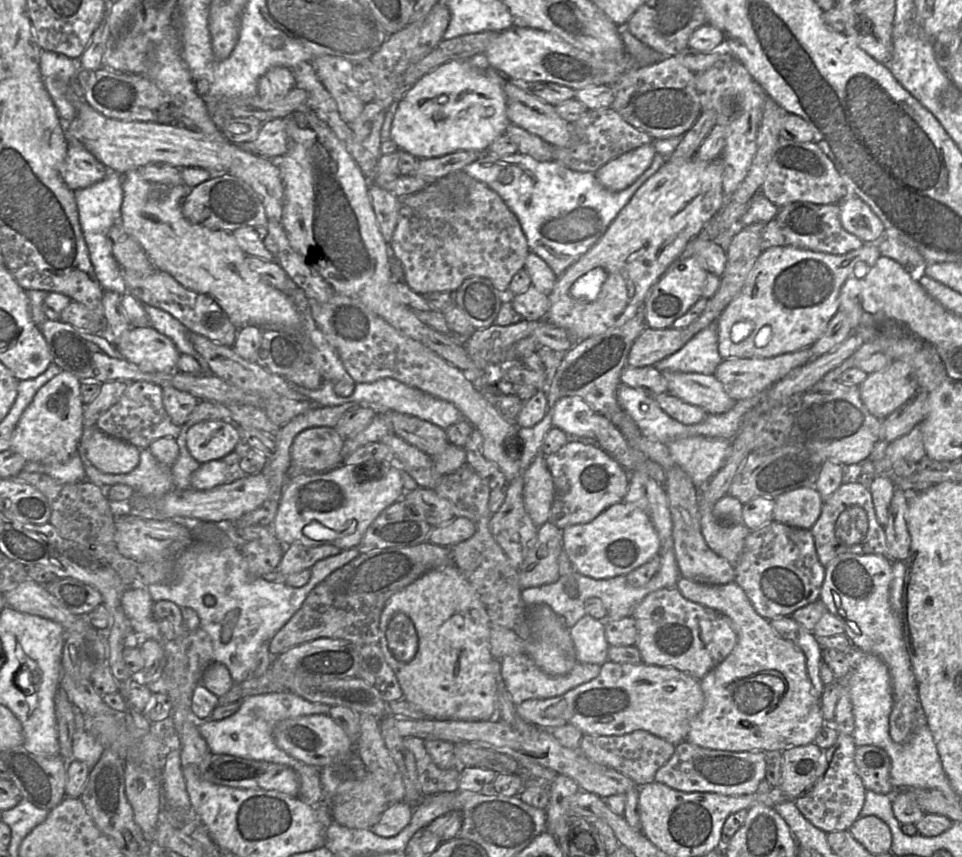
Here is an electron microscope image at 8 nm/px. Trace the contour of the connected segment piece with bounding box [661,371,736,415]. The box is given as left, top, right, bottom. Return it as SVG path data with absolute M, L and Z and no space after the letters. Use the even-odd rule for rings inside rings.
M661 372L667 381L668 393L682 401L699 407L707 414L717 415L735 405L714 374Z

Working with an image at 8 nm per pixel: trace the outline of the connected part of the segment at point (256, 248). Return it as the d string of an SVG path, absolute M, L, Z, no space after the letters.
M246 226L231 232L236 242L247 255L266 261L277 261L276 243L265 226Z

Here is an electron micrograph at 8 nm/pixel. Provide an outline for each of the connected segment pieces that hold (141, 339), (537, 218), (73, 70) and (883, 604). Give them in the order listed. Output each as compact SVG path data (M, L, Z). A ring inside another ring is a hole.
M131 326L113 344L127 361L142 371L177 370L180 352L171 339L151 327Z
M487 152L486 155L466 165L462 170L469 176L484 182L502 198L517 217L530 251L543 259L556 277L559 277L603 236L620 210L666 160L667 157L656 153L650 167L633 184L621 191L610 191L603 187L594 172L574 171L556 160L541 162L519 152L511 155L497 155ZM503 170L512 174L513 180L508 184L502 184L498 180L498 176Z
M42 51L41 75L44 85L51 96L57 113L66 125L76 117L76 108L67 98L67 89L76 80L79 65L65 55Z
M844 553L836 556L825 567L825 578L819 600L827 611L835 615L844 626L844 634L851 644L865 654L879 657L887 666L893 695L889 716L889 735L898 744L910 737L916 726L916 711L920 702L915 675L907 651L903 622L889 603L889 584L892 579L892 561L875 554Z

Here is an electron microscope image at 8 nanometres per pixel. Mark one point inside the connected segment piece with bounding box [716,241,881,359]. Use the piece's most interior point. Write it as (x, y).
(791, 294)

